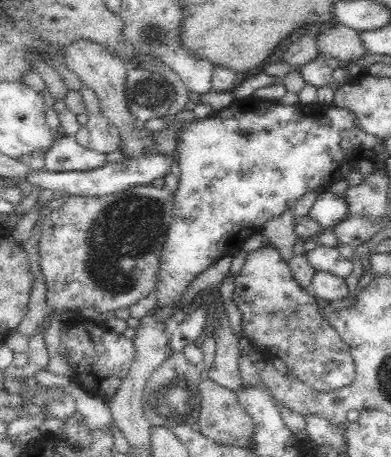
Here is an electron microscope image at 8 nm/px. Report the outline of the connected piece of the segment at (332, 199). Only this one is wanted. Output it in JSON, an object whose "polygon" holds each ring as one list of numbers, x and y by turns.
{"polygon":[[323,191,318,193,318,197,305,216,317,221,323,230,327,230,339,224,348,215,345,197]]}

